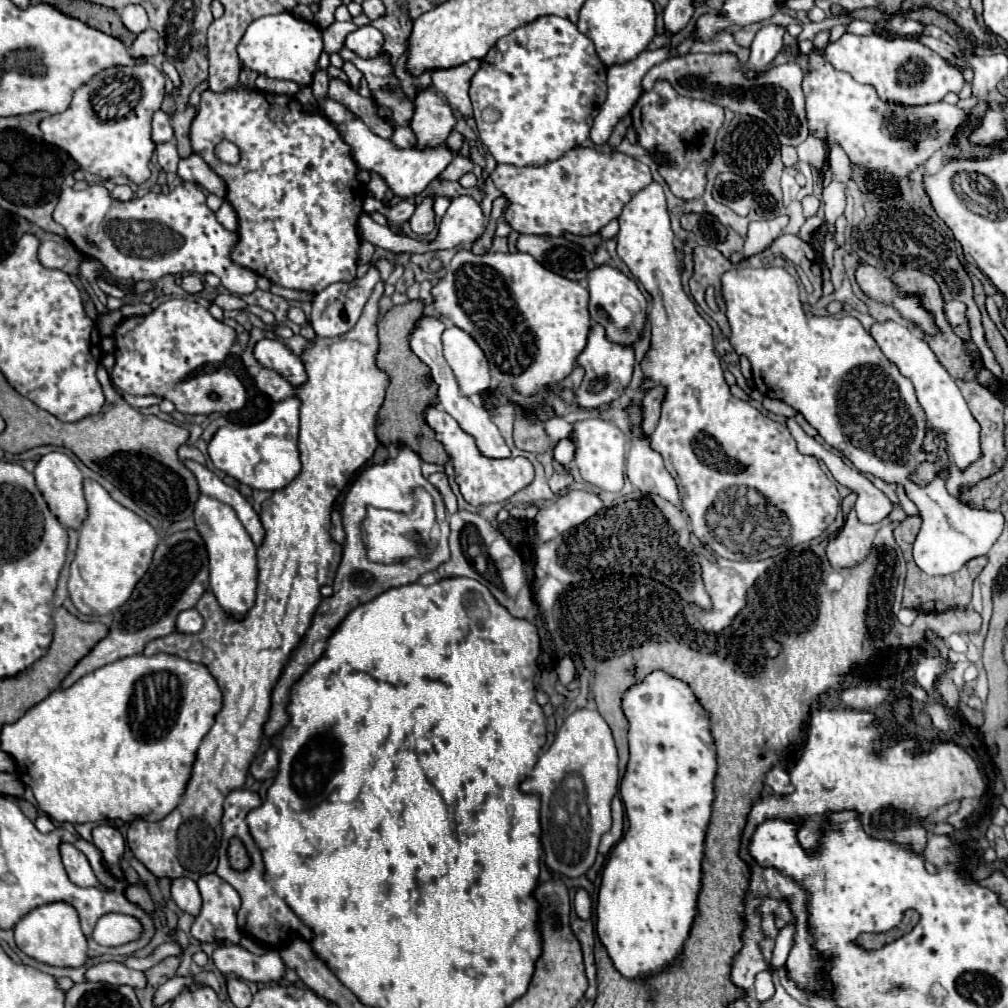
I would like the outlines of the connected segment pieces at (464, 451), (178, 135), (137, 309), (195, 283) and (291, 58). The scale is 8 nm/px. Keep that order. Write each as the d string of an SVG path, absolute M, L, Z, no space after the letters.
M437 404L427 406L423 410L423 418L425 418L425 424L435 432L435 440L443 444L449 456L449 462L455 470L455 482L459 484L461 494L469 504L481 506L481 504L503 502L531 484L535 470L533 470L533 464L525 456L509 456L503 460L491 460L489 456L483 456L475 444L475 438L467 436L467 432L459 428L457 420L447 416L447 412L443 412L443 408L439 408Z
M187 106L183 112L175 112L173 114L173 130L175 130L175 142L179 148L179 156L187 158L193 154L191 150L191 142L189 142L189 128L191 128L191 120L195 116L195 106Z
M127 304L127 306L123 306L121 308L121 314L125 316L125 318L129 318L129 316L147 316L147 312L151 312L153 308L149 306L149 304Z
M193 274L183 276L181 288L183 288L185 292L189 292L189 294L197 294L197 292L201 292L201 290L203 290L203 280L201 280L199 276L193 276Z
M291 12L271 14L251 22L237 46L239 58L241 62L245 62L247 68L269 78L285 78L303 86L311 82L311 76L317 70L321 50L323 50L321 30L313 22L295 18Z

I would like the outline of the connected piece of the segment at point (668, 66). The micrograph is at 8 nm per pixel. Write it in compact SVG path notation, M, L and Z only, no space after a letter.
M689 52L685 56L669 58L653 66L643 78L643 90L651 90L653 84L663 78L681 96L707 100L721 108L729 108L737 114L749 114L765 120L775 130L783 146L799 146L809 136L805 120L805 98L801 92L803 70L793 60L783 66L771 66L767 72L763 72L763 76L747 80L747 76L743 76L743 66L739 58L731 52L721 52L721 54Z

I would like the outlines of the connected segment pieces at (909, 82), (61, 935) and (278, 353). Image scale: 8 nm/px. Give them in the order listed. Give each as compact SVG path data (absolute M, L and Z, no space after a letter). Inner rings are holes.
M845 32L841 40L825 48L825 58L837 68L849 72L861 84L873 84L877 94L887 102L899 104L927 104L941 100L947 92L961 92L965 80L959 70L947 64L937 52L915 38L895 34L857 36ZM877 58L877 60L875 60Z
M51 902L31 910L15 924L15 942L31 958L51 966L83 966L87 962L87 940L81 932L79 916L67 902Z
M261 338L253 348L253 356L259 366L277 372L295 388L301 388L307 382L307 372L301 356L277 338Z

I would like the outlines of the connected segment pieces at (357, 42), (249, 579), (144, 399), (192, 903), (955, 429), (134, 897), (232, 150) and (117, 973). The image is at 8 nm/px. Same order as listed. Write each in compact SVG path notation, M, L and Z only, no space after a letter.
M361 26L345 38L345 46L361 58L373 58L383 48L383 34L375 26Z
M199 496L193 512L195 528L203 536L203 544L209 554L211 590L217 596L225 612L241 618L255 604L257 590L257 548L243 528L235 510L211 496Z
M121 392L121 396L123 396L133 408L145 408L145 406L153 406L153 404L159 404L159 402L161 402L159 396L133 396L133 394L127 394L127 392Z
M177 878L177 880L173 880L173 884L171 884L171 896L173 896L175 904L183 912L187 912L191 916L199 914L201 894L199 894L197 884L191 878Z
M887 320L887 322L875 322L869 332L875 338L875 342L879 344L881 352L899 368L899 372L903 376L907 376L913 382L919 404L925 410L929 428L945 432L945 440L949 444L947 452L951 454L955 464L961 470L965 470L971 462L975 462L981 456L979 424L971 416L971 412L967 408L967 402L963 400L963 396L961 396L955 380L951 378L951 374L939 364L937 356L929 348L929 344L917 332L909 330L907 326L901 326L893 320Z
M129 886L127 890L125 890L125 896L127 896L127 900L131 900L133 904L137 904L139 908L143 908L147 914L155 914L155 906L153 906L153 900L151 900L151 896L149 896L149 892L147 892L147 888L137 888L137 886Z
M221 142L217 148L215 148L219 160L223 162L229 162L229 164L237 164L239 162L239 148L231 142Z
M99 962L85 972L85 980L107 982L107 984L113 984L113 986L119 986L119 984L127 984L127 986L133 986L133 988L145 986L143 972L131 970L123 962Z

